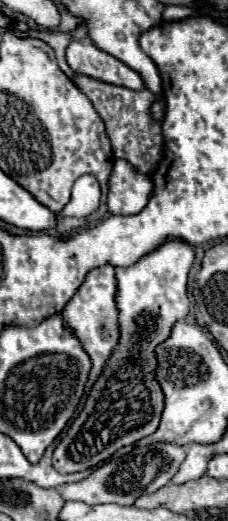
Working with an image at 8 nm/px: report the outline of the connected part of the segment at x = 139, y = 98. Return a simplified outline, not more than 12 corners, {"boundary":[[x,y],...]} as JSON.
{"boundary":[[84,74],[74,84],[106,124],[116,158],[152,174],[164,152],[164,102]]}

